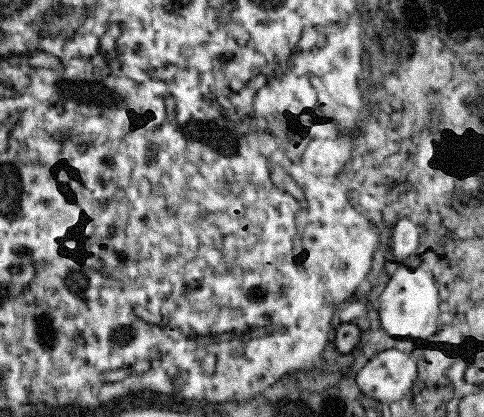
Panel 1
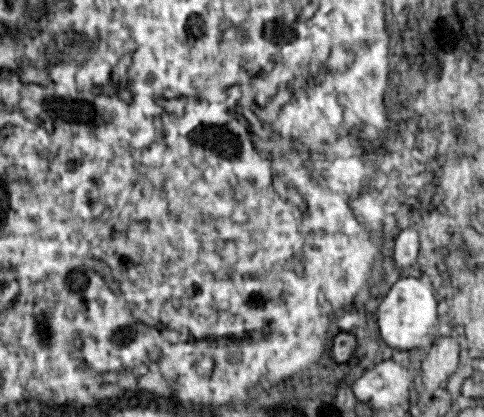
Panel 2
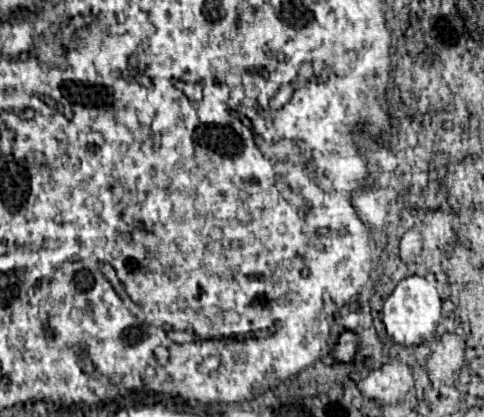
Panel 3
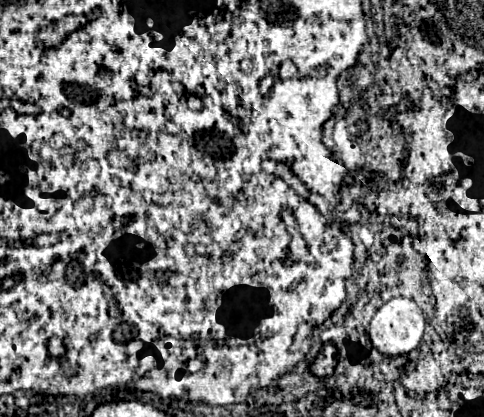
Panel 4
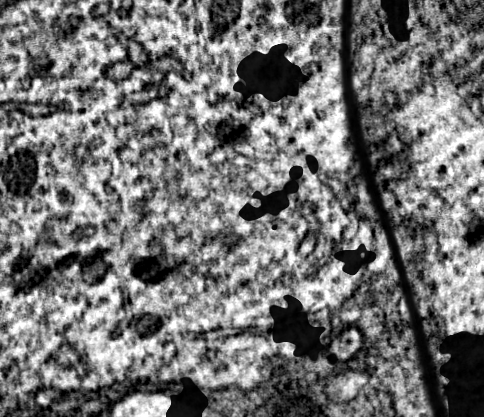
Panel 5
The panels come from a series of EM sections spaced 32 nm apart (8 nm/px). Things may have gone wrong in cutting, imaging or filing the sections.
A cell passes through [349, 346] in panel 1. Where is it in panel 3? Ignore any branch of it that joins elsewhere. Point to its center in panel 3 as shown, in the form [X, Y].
[348, 344]

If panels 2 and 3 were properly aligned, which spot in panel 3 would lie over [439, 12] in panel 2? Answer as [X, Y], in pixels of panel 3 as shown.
[441, 10]

